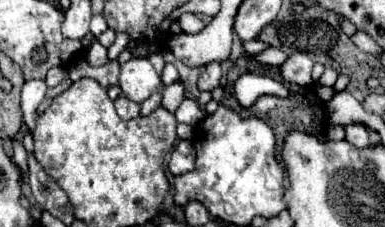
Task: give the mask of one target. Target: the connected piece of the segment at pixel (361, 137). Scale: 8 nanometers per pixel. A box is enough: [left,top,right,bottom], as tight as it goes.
[345,122,369,148]

